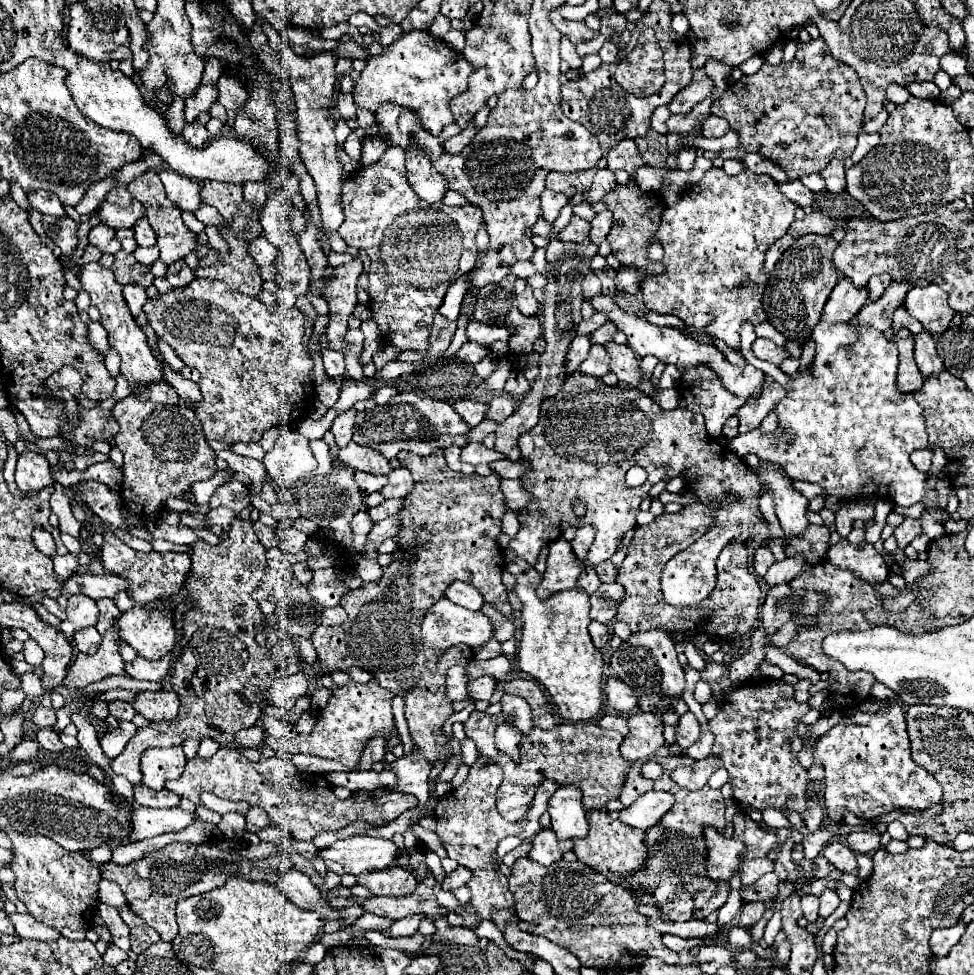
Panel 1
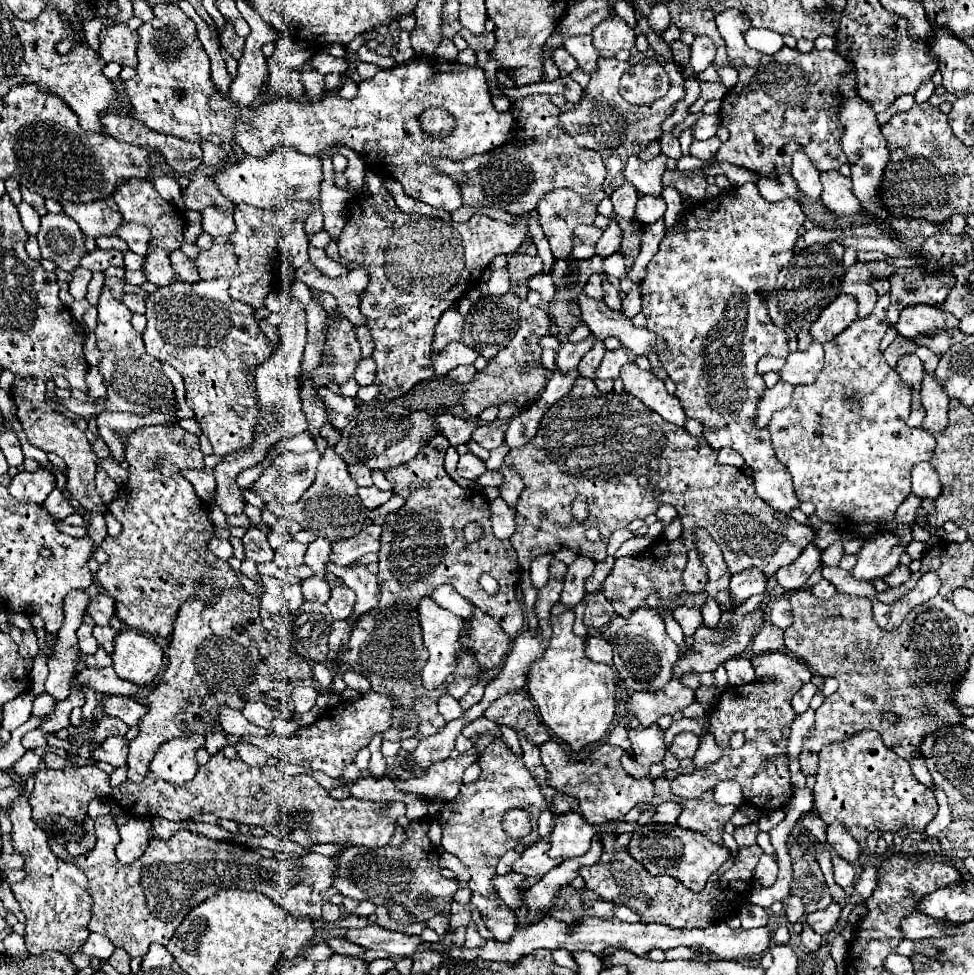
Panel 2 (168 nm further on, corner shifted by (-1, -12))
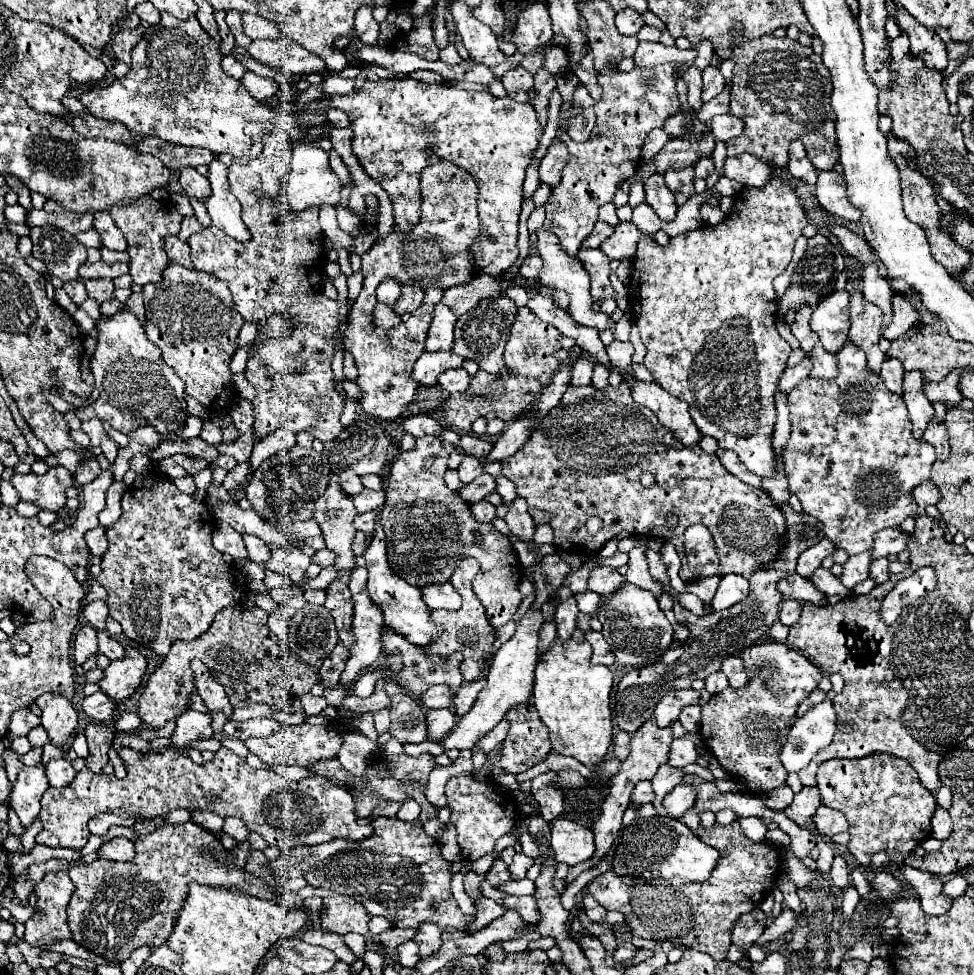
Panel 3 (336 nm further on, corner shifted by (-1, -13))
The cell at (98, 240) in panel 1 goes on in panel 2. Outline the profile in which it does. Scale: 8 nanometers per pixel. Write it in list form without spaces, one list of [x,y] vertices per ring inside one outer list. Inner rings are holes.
[[[94,250],[80,260],[80,266],[90,272],[104,272],[110,266],[124,268],[124,260],[118,250]]]

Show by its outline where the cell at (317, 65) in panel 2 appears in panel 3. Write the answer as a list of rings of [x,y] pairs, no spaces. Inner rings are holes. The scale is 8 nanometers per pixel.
[[[290,39],[252,41],[252,45],[248,47],[248,55],[282,73],[294,73],[294,75],[320,73],[324,79],[328,77],[326,63],[316,53],[302,49],[298,43]]]

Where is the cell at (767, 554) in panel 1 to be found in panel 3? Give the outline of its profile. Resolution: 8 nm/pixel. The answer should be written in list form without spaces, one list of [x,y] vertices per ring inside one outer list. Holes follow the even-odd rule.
[[[724,575],[720,579],[720,585],[718,585],[718,591],[712,599],[712,607],[714,611],[722,611],[722,609],[728,609],[740,601],[744,601],[748,597],[750,589],[748,589],[748,581],[740,575]]]

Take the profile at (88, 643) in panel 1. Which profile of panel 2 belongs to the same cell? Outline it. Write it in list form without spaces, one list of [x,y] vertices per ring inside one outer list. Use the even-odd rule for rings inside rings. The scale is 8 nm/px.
[[[98,648],[98,652],[96,652],[96,654],[92,654],[92,656],[86,656],[84,664],[86,664],[86,666],[90,666],[90,668],[110,666],[110,664],[112,664],[112,658],[106,654],[106,650],[104,650],[104,648]]]

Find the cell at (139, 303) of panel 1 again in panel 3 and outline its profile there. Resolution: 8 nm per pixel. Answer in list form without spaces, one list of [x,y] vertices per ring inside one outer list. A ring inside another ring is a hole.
[[[132,293],[130,299],[126,301],[126,307],[128,307],[128,311],[132,311],[144,323],[144,303],[142,303],[142,295]]]

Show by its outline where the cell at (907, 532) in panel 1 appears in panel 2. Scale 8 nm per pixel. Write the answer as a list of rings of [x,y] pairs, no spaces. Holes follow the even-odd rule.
[[[878,532],[874,538],[864,540],[852,576],[856,580],[882,578],[898,566],[898,558],[904,552],[906,544],[900,544],[898,536],[894,536],[892,532]]]

